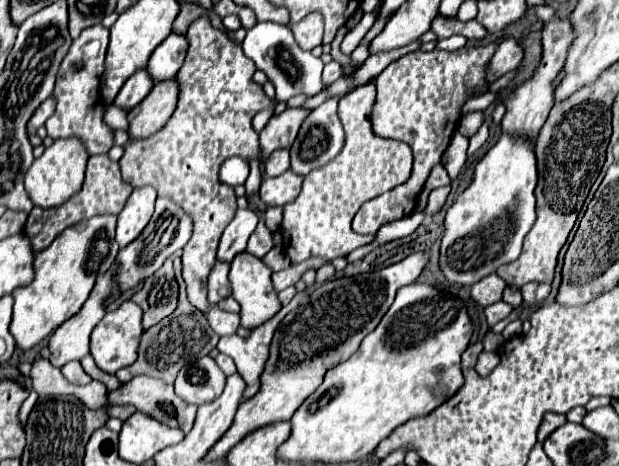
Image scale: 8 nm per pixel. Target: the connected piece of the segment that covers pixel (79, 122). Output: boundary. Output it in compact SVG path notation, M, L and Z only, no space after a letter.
M103 25L87 27L81 31L77 39L73 39L55 81L55 89L53 89L55 111L45 121L45 129L51 139L81 137L89 155L107 153L113 147L113 129L103 121L105 105L97 103L99 81L105 69L103 61L105 61L107 45L109 45L109 29L105 29Z

